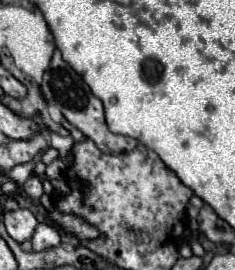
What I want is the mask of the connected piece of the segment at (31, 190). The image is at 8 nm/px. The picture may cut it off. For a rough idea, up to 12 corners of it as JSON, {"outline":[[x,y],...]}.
{"outline":[[37,176],[23,184],[29,198],[39,200],[43,184]]}

